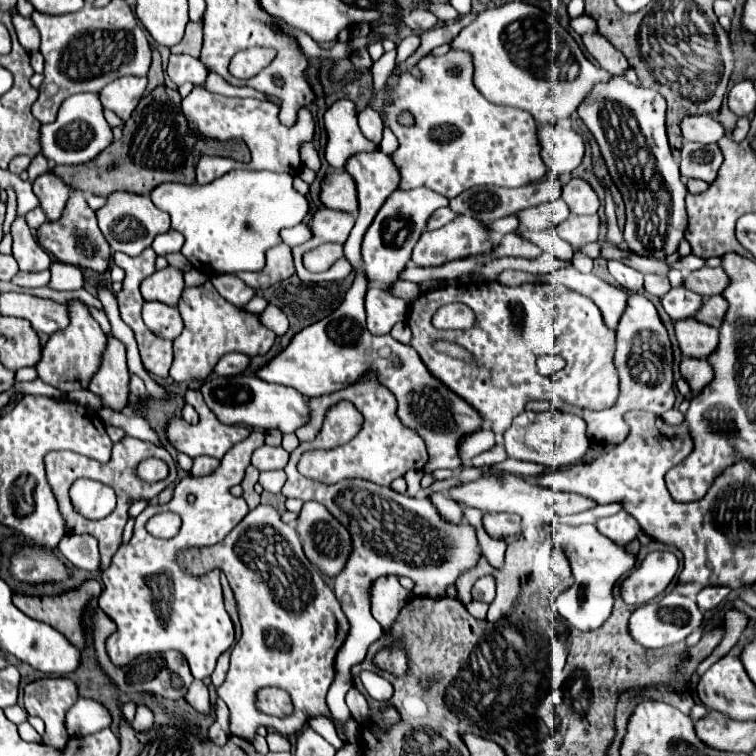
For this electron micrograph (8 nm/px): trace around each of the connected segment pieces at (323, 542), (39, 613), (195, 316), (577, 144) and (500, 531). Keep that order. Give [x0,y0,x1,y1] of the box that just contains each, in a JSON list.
[[297,501,353,579],[13,581,101,649],[169,281,275,383],[539,125,585,175],[483,513,527,537]]

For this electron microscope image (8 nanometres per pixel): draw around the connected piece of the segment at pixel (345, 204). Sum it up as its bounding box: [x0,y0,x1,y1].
[321,171,359,213]

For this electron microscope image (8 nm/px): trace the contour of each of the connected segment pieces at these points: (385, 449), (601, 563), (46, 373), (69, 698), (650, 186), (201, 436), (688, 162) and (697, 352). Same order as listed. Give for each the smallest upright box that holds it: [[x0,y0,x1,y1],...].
[[295,379,429,485],[557,525,637,631],[37,301,107,393],[25,677,77,749],[579,75,687,259],[167,391,251,459],[681,143,723,183],[675,319,719,359]]

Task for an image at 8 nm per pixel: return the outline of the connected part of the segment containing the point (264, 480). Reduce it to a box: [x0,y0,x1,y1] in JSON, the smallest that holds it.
[259,471,285,493]

